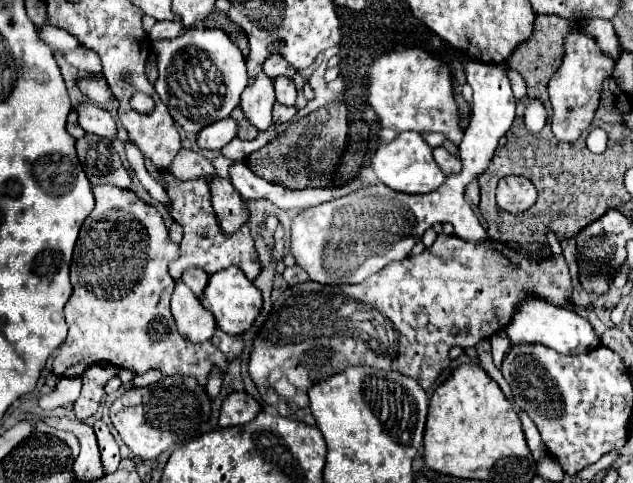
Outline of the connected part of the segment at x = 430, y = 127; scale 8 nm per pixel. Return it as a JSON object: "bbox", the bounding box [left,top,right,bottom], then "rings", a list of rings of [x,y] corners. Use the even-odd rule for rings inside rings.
{"bbox":[368,48,462,144],"rings":[[[396,48],[394,52],[374,60],[370,68],[368,100],[384,128],[396,132],[440,132],[454,144],[460,144],[462,140],[452,74],[444,62],[432,58],[420,48]]]}

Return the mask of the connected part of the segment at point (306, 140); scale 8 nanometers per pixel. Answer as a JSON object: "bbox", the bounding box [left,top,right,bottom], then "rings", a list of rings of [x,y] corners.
{"bbox":[246,100,348,188],"rings":[[[336,100],[324,108],[318,108],[304,116],[298,122],[292,122],[288,126],[288,132],[284,136],[272,140],[258,152],[252,152],[246,158],[248,168],[262,176],[264,180],[278,182],[286,188],[320,188],[328,186],[336,164],[340,162],[344,154],[344,144],[348,138],[348,110],[346,106]]]}

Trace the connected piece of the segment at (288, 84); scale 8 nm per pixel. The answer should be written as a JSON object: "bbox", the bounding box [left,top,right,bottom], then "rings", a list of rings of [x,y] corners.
{"bbox":[274,76,296,106],"rings":[[[282,76],[282,78],[276,78],[274,80],[274,86],[276,86],[276,100],[282,102],[284,106],[294,106],[296,104],[296,84],[294,80]]]}

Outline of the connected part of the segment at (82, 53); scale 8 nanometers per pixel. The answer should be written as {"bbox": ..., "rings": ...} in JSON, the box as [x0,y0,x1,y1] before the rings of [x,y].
{"bbox":[62,46,100,74],"rings":[[[78,46],[70,52],[62,52],[64,58],[78,70],[84,70],[88,74],[94,74],[94,72],[100,72],[100,60],[98,60],[98,54],[86,46]]]}

